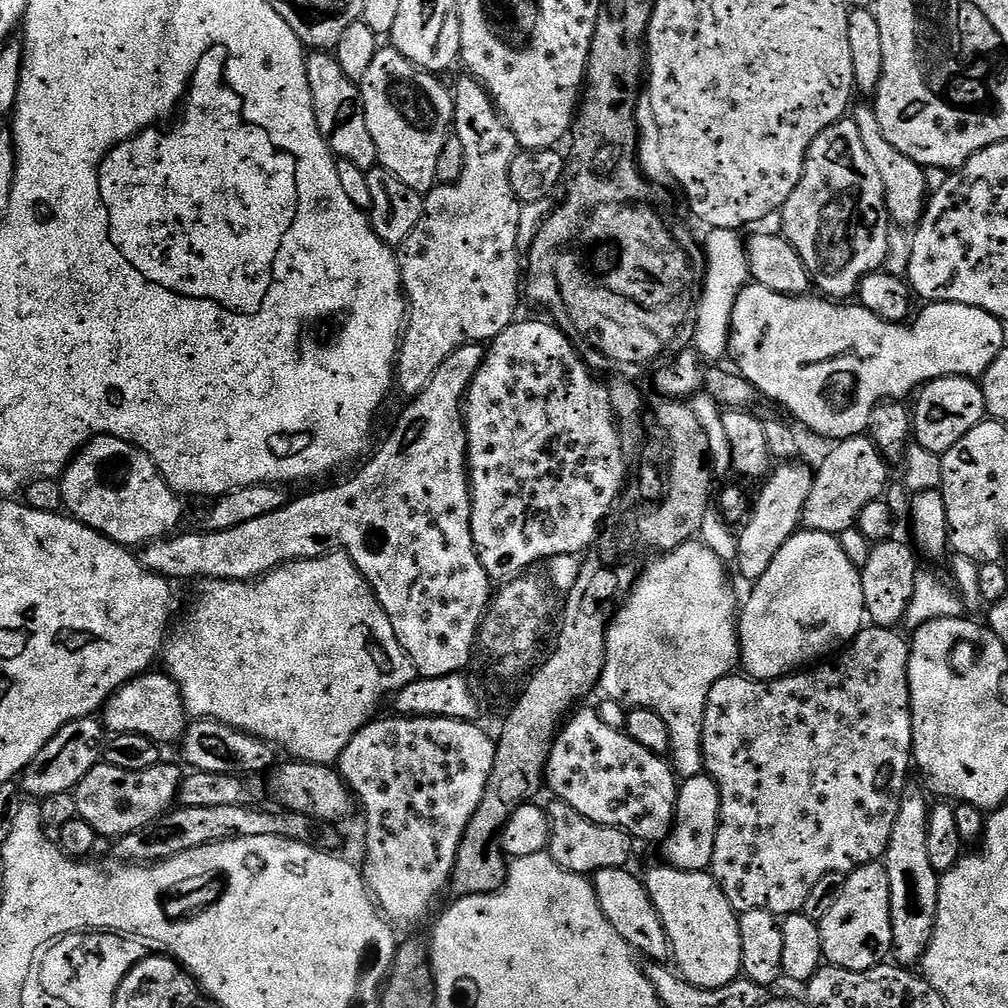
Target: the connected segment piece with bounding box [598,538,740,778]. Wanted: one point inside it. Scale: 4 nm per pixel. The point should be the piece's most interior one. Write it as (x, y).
(677, 633)

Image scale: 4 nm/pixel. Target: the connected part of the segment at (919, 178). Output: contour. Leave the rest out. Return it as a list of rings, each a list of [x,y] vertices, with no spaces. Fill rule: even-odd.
[[[875,107],[860,108],[854,112],[854,119],[858,126],[858,134],[862,138],[862,146],[866,146],[866,154],[870,154],[870,162],[878,169],[878,178],[882,178],[884,187],[884,204],[888,208],[891,223],[896,226],[915,226],[920,223],[930,196],[930,189],[926,178],[925,169],[918,162],[906,158],[890,142],[886,142],[886,134],[882,134],[882,126],[878,126]]]

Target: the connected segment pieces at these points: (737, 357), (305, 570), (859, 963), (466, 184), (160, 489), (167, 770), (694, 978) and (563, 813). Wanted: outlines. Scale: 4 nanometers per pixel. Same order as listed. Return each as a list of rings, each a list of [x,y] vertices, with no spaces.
[[[749,282],[738,294],[737,301],[734,302],[727,355],[736,363],[734,365],[735,371],[743,376],[744,379],[749,380],[763,399],[765,396],[766,399],[773,400],[776,404],[781,404],[798,423],[805,424],[810,431],[817,432],[818,435],[832,440],[828,442],[849,440],[852,436],[863,436],[867,433],[871,411],[881,401],[903,401],[906,398],[904,396],[909,395],[908,397],[911,397],[921,386],[943,376],[983,377],[984,371],[996,361],[998,354],[1006,346],[1006,340],[1004,340],[1006,325],[998,318],[994,318],[994,314],[986,314],[986,310],[978,310],[974,306],[962,306],[961,304],[934,304],[931,302],[925,303],[923,307],[920,317],[918,317],[918,312],[918,315],[911,323],[891,324],[885,320],[880,320],[874,314],[870,314],[870,310],[866,310],[858,302],[833,302],[831,299],[817,298],[812,294],[783,296],[777,292],[772,292],[766,286]]]
[[[333,550],[327,556],[318,556],[314,560],[293,560],[281,564],[272,572],[251,582],[247,580],[209,580],[201,583],[200,597],[192,608],[192,613],[185,618],[184,624],[177,623],[174,631],[169,635],[162,653],[162,664],[167,675],[172,677],[184,699],[184,710],[189,717],[202,720],[217,720],[231,728],[254,734],[258,738],[267,740],[277,749],[289,752],[289,757],[304,760],[307,764],[335,765],[339,761],[342,750],[350,746],[350,738],[358,730],[372,723],[380,703],[384,699],[395,697],[410,682],[418,678],[412,659],[402,650],[398,638],[394,634],[394,626],[390,626],[390,618],[386,610],[378,602],[372,592],[372,587],[356,568],[356,563],[347,552]]]
[[[880,862],[863,864],[847,873],[847,877],[838,902],[834,902],[830,914],[818,922],[824,959],[834,968],[870,970],[885,963],[892,952],[890,878]]]
[[[463,78],[454,84],[454,103],[456,106],[456,115],[454,117],[454,135],[458,142],[462,142],[462,154],[466,158],[466,164],[462,166],[462,176],[458,182],[453,184],[437,183],[431,192],[424,196],[424,217],[414,226],[414,234],[406,238],[406,242],[398,245],[398,259],[400,262],[400,282],[404,285],[404,295],[406,297],[406,327],[400,337],[400,346],[398,349],[398,359],[394,365],[394,384],[397,389],[401,388],[405,392],[405,397],[416,396],[423,388],[428,385],[430,378],[458,350],[467,344],[484,344],[490,342],[506,326],[510,326],[517,319],[516,307],[520,304],[520,292],[522,296],[522,249],[518,242],[518,226],[520,225],[520,209],[522,207],[520,199],[510,190],[510,162],[514,162],[518,151],[518,145],[514,134],[508,129],[508,124],[504,121],[499,110],[492,104],[492,97],[484,91],[484,88],[478,81],[471,78]]]
[[[96,436],[89,440],[69,459],[68,468],[58,481],[67,515],[110,538],[115,544],[143,546],[151,540],[162,540],[165,536],[173,535],[184,520],[185,501],[165,482],[156,464],[142,449],[135,448],[117,436]]]
[[[105,762],[95,764],[82,778],[74,789],[76,796],[75,815],[86,823],[96,832],[97,837],[112,836],[119,838],[130,835],[134,830],[142,830],[150,822],[154,822],[165,812],[172,811],[177,803],[180,794],[182,773],[172,764],[161,762],[146,770],[122,770],[118,766],[110,765]]]
[[[667,866],[659,867],[650,869],[648,876],[643,877],[643,882],[658,910],[658,918],[662,918],[662,926],[666,926],[668,941],[672,943],[671,959],[676,960],[675,967],[680,975],[699,988],[717,988],[737,980],[742,972],[740,917],[736,909],[730,906],[726,894],[722,894],[711,871],[687,872]]]
[[[553,799],[552,805],[547,805],[548,821],[550,822],[550,838],[547,853],[567,872],[576,872],[579,876],[595,874],[598,870],[611,868],[628,868],[628,859],[632,856],[633,837],[621,828],[602,826],[590,822],[590,818],[582,818],[574,806],[566,806],[562,801]]]

